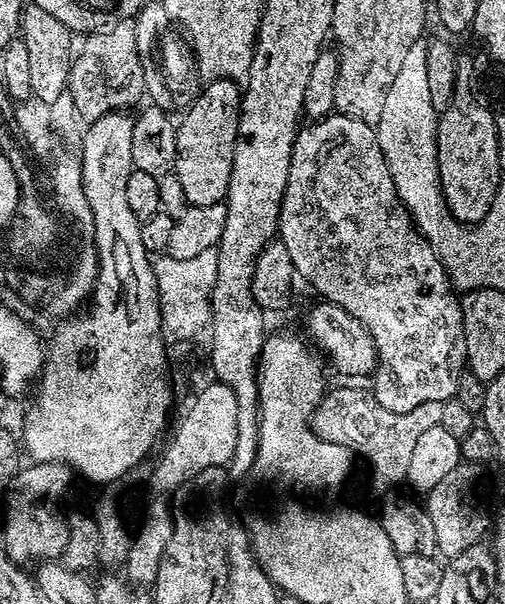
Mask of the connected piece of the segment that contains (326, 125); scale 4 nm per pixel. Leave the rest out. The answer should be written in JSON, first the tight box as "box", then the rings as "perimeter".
{"box":[278,112,467,412],"perimeter":[[[332,112],[307,125],[311,126],[305,127],[306,125],[304,125],[296,133],[295,143],[291,148],[289,178],[279,208],[278,241],[283,242],[285,248],[289,250],[289,260],[293,260],[296,275],[302,281],[304,278],[320,294],[319,298],[324,302],[332,302],[337,308],[343,308],[349,316],[353,316],[353,320],[357,320],[365,327],[369,336],[373,336],[373,344],[377,352],[373,375],[373,381],[375,381],[373,393],[377,404],[381,404],[381,408],[389,408],[389,412],[409,412],[412,408],[417,408],[417,404],[447,402],[458,395],[459,377],[464,374],[467,366],[463,303],[456,287],[451,285],[451,279],[447,277],[447,270],[443,267],[443,261],[440,260],[438,252],[432,248],[429,240],[415,229],[403,209],[399,193],[393,184],[393,176],[389,172],[389,164],[385,164],[385,156],[379,147],[379,135],[376,127],[338,112]]]}

